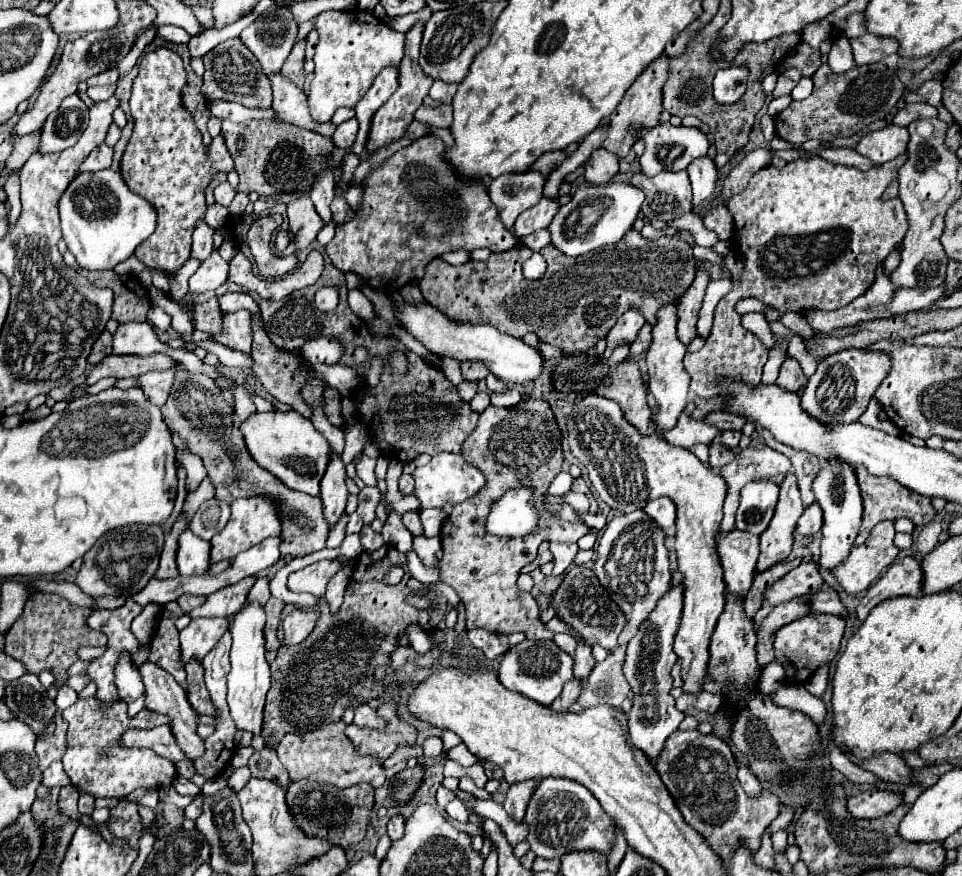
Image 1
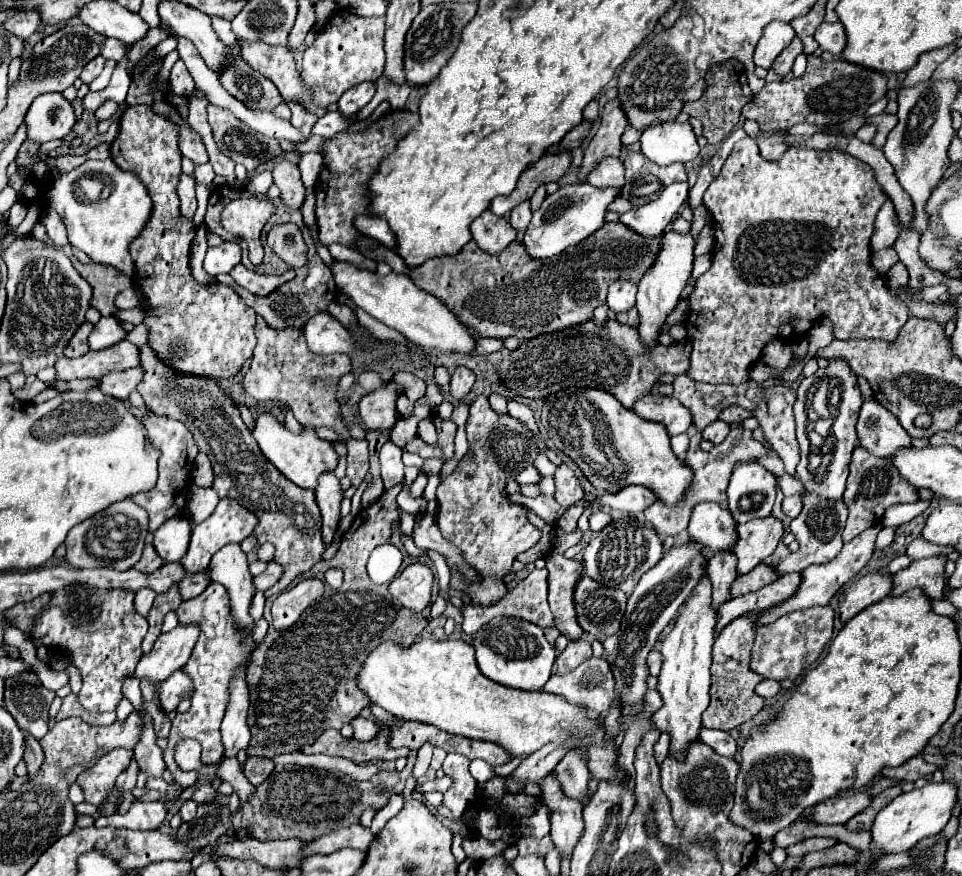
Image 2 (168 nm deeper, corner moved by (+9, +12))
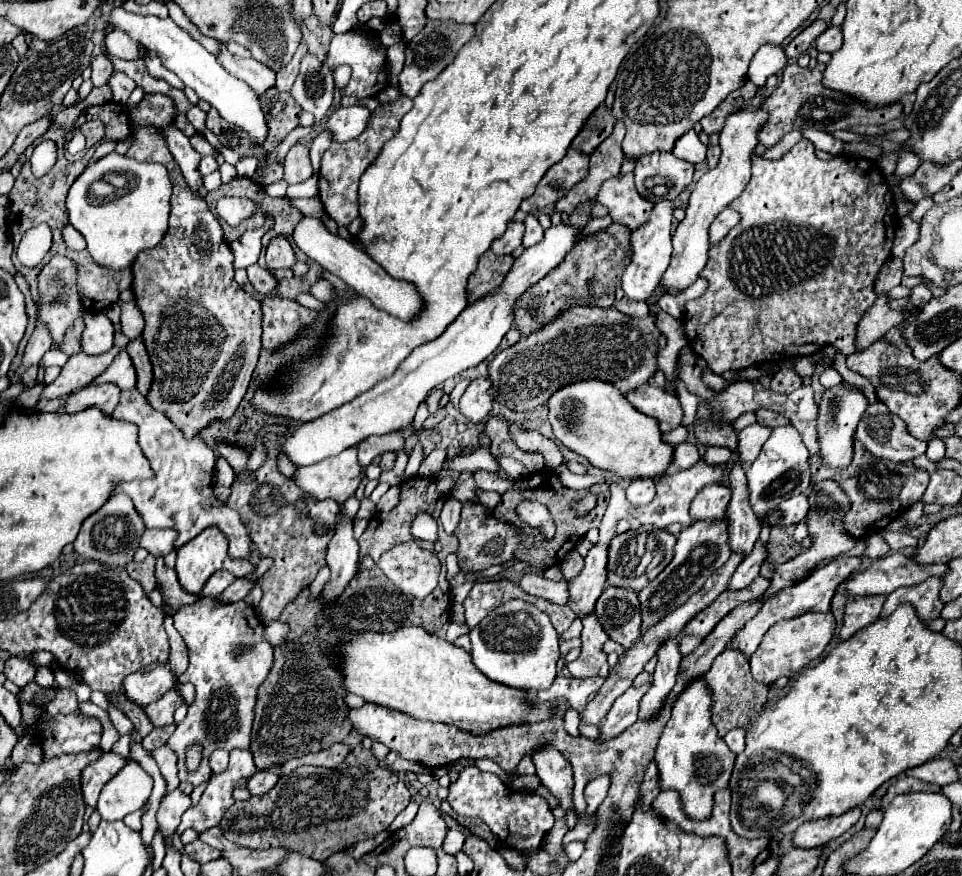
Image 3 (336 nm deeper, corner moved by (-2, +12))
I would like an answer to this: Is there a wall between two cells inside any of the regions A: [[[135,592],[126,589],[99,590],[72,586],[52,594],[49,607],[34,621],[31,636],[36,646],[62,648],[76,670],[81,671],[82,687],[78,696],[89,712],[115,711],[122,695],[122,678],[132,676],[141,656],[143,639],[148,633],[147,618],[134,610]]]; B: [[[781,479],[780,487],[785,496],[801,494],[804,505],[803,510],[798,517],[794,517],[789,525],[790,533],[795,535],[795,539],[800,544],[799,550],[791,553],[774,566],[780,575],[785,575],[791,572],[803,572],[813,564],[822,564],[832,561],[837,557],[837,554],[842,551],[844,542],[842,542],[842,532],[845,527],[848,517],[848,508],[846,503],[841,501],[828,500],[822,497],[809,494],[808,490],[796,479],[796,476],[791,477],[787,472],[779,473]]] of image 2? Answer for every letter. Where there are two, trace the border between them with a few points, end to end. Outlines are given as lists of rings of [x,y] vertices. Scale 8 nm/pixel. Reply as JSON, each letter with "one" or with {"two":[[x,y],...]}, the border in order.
{"A":"one","B":"one"}

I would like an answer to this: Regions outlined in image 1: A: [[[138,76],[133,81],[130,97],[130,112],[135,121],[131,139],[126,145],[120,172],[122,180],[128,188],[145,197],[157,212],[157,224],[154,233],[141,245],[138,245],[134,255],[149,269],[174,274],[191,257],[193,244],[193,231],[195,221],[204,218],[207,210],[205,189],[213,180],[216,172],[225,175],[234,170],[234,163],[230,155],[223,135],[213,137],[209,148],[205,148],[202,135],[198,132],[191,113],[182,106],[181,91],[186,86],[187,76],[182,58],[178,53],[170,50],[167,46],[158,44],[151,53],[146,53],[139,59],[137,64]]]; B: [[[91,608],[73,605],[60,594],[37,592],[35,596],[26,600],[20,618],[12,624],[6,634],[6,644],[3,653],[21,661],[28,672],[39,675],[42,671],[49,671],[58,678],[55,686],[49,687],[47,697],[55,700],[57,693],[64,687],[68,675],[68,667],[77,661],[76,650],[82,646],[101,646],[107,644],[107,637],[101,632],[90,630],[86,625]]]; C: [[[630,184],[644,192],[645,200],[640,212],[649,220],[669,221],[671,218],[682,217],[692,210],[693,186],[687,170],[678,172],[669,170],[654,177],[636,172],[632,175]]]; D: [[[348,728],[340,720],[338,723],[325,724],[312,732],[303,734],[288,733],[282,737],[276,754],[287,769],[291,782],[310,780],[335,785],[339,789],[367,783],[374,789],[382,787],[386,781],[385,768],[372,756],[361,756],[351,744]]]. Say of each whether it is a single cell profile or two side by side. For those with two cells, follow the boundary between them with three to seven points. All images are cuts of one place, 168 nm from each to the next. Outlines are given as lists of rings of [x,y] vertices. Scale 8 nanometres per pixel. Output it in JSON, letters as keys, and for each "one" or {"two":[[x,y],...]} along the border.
{"A":"one","B":"one","C":"one","D":"one"}

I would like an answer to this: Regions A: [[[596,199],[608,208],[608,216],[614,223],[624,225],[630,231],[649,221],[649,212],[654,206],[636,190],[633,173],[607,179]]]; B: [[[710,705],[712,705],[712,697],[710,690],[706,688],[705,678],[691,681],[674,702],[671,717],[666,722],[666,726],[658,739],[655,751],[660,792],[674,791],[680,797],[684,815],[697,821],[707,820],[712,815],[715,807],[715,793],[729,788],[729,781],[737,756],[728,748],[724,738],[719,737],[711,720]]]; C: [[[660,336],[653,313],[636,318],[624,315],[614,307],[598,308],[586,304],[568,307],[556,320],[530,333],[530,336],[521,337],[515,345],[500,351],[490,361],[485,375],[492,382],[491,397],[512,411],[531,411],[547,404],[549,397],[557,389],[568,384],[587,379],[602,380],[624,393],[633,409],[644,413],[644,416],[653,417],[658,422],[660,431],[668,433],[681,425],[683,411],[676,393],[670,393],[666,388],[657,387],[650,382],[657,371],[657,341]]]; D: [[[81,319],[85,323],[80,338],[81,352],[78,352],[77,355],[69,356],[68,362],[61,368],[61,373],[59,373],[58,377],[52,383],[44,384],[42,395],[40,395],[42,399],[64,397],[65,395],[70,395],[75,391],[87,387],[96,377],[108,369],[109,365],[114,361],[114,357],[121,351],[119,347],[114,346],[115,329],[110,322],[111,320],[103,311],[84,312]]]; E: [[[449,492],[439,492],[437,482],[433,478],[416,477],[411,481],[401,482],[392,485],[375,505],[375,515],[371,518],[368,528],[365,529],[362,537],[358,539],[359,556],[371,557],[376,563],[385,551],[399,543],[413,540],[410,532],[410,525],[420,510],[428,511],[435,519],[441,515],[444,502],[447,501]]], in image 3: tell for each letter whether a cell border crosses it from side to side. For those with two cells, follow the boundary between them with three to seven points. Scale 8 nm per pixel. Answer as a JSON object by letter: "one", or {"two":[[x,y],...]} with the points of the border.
{"A":"one","B":"one","C":{"two":[[649,381],[636,388],[624,393]]},"D":{"two":[[113,346],[105,352],[94,355],[80,352]]},"E":{"two":[[403,482],[399,492],[400,500],[397,505],[388,512],[375,512]]}}

